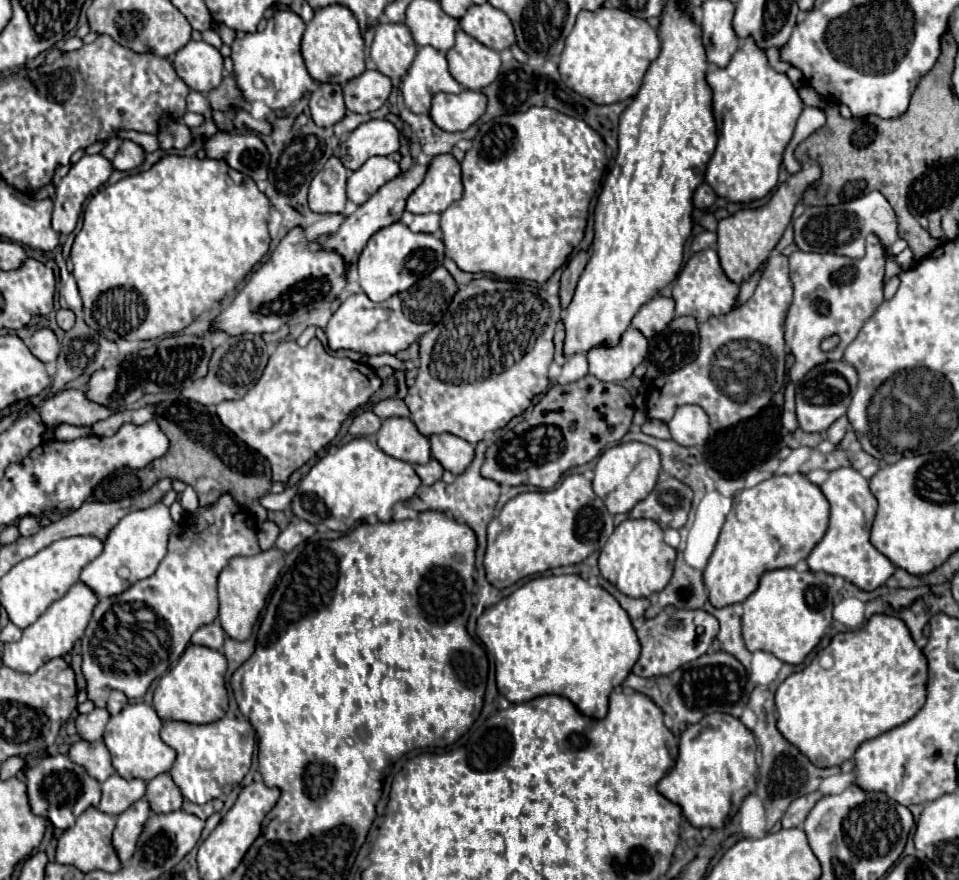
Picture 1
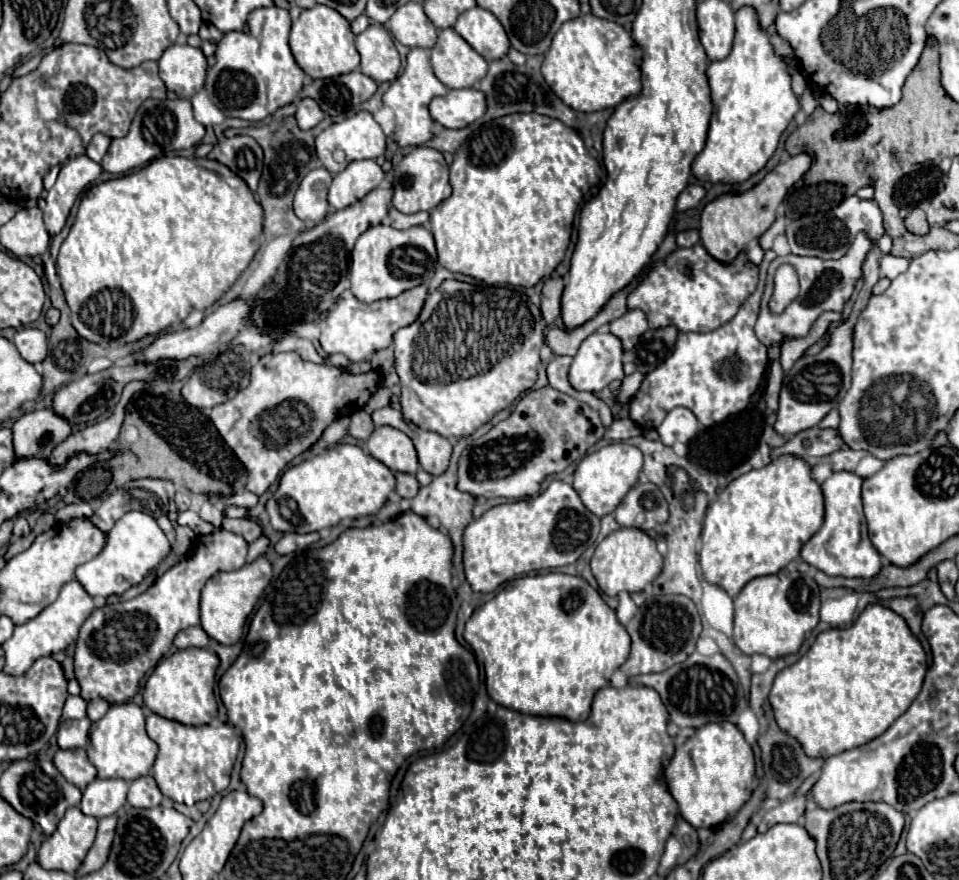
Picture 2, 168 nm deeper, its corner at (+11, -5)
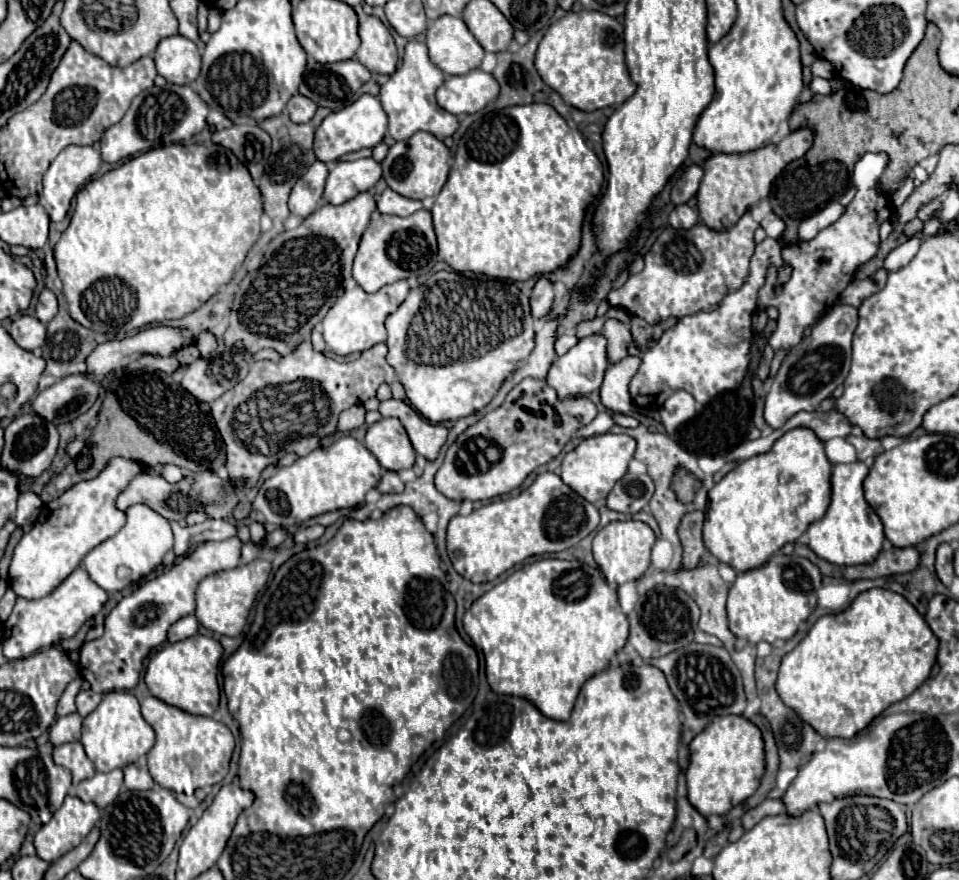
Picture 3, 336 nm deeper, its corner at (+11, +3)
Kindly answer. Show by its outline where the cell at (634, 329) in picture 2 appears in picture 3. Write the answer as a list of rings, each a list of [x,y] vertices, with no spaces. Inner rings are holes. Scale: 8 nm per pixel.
[[[609,319],[603,327],[603,335],[607,339],[607,357],[609,363],[619,363],[623,357],[627,357],[627,347],[631,343],[631,331],[627,325]]]

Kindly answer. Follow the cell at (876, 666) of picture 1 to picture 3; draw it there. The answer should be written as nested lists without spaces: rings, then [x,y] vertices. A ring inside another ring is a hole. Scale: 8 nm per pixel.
[[[869,589],[859,593],[845,611],[819,617],[801,643],[783,657],[777,693],[781,693],[781,699],[791,709],[797,709],[801,719],[809,721],[823,737],[851,739],[883,709],[911,695],[929,677],[937,659],[937,649],[939,641],[931,633],[931,627],[903,595],[889,589]]]

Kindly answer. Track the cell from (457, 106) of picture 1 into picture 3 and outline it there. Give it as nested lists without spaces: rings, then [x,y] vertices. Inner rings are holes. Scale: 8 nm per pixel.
[[[473,69],[467,75],[453,75],[437,89],[439,105],[453,115],[477,113],[489,101],[497,99],[497,95],[497,79],[481,69]]]

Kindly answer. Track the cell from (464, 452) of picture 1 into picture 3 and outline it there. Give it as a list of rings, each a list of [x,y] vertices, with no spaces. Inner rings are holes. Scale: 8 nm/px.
[[[397,399],[381,401],[379,413],[383,417],[397,417],[403,423],[415,451],[429,461],[433,461],[437,457],[439,449],[447,441],[447,427],[445,425],[427,421],[413,407],[409,407],[405,401],[397,401]]]

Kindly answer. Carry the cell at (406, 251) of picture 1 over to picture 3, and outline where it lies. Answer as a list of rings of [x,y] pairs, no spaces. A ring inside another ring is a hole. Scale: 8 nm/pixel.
[[[419,209],[407,217],[375,215],[361,237],[359,251],[353,263],[353,277],[367,293],[375,293],[383,285],[395,283],[399,279],[427,275],[435,265],[435,255],[437,239],[429,211]]]

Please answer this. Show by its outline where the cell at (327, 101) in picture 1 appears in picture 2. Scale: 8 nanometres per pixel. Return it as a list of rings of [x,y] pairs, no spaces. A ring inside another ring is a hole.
[[[305,97],[305,99],[301,101],[301,107],[299,107],[297,113],[295,113],[295,119],[297,119],[297,125],[299,125],[301,129],[309,131],[309,129],[313,129],[317,123],[321,123],[321,121],[325,119],[325,113],[321,111],[321,107],[317,105],[315,99]]]

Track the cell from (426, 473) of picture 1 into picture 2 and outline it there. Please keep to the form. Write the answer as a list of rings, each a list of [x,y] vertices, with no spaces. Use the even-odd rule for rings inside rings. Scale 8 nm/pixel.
[[[395,473],[395,479],[397,479],[397,493],[401,497],[415,497],[417,491],[419,491],[419,481],[415,479],[415,475],[409,475],[409,473]]]

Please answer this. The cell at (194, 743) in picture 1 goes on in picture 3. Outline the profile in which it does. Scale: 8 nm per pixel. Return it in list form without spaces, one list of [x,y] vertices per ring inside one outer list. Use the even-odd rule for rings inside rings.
[[[153,695],[141,701],[141,713],[157,733],[157,741],[147,753],[149,773],[155,779],[155,783],[175,793],[193,795],[195,789],[215,785],[227,775],[229,761],[235,749],[235,739],[227,725],[215,721],[213,717],[197,717],[185,713],[183,709],[167,705]]]

